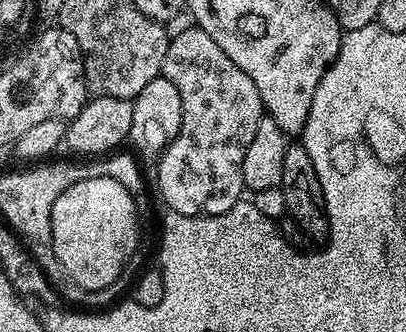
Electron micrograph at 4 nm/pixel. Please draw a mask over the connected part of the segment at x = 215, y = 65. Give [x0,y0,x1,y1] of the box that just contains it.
[156,26,264,216]

